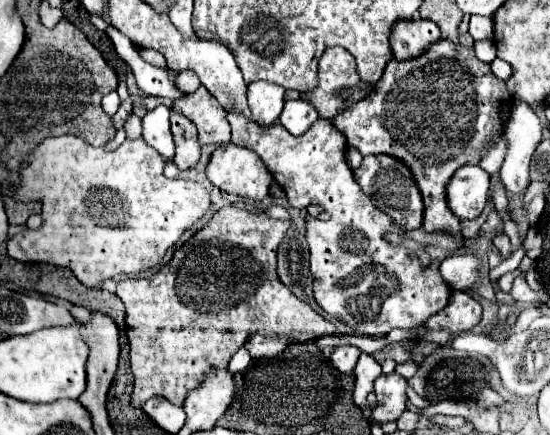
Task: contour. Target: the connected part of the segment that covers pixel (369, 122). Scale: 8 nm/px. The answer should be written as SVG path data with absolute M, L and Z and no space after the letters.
M440 40L430 50L426 50L416 60L398 62L390 60L382 78L376 82L374 90L360 102L354 102L340 114L332 118L334 126L346 136L348 146L356 148L362 156L368 154L390 154L406 162L412 170L418 188L424 198L424 228L426 232L444 230L454 236L460 236L460 220L450 212L446 204L446 184L450 176L466 164L478 164L482 154L496 142L510 118L512 94L506 88L506 82L496 78L490 70L490 64L476 58L472 46L454 44L452 40Z

